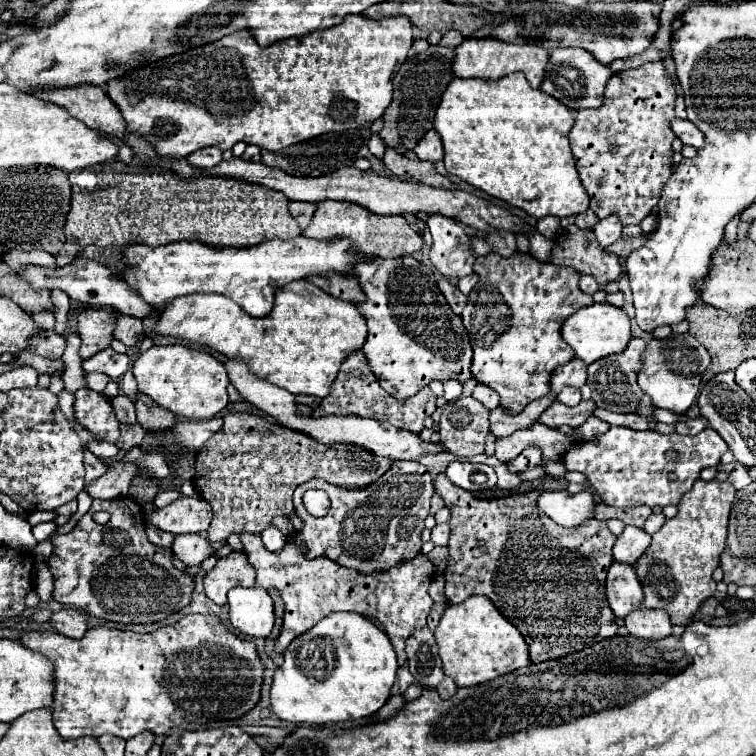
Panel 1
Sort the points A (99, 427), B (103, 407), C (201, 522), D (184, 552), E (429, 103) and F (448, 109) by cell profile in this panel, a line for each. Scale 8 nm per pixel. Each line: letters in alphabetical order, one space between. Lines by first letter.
A B
C
D
E
F

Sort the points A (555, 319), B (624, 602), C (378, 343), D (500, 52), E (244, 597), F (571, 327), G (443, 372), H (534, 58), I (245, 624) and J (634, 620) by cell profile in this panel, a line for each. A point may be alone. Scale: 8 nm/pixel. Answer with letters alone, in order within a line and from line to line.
A
B
C G
D H
E I
F
J

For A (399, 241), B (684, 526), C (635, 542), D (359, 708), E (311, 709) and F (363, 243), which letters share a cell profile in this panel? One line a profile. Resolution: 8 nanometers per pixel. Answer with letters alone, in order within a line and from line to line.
A F
B
C
D E

